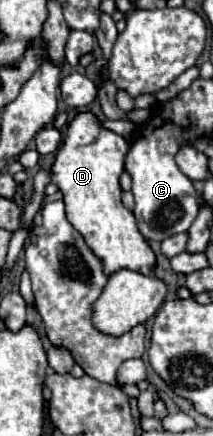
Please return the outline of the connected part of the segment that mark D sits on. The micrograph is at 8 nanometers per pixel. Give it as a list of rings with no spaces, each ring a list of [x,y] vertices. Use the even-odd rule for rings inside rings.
[[[78,113],[66,131],[66,137],[56,151],[56,159],[50,171],[50,179],[64,195],[68,221],[82,233],[90,249],[104,261],[104,273],[114,273],[116,269],[140,269],[140,273],[150,273],[156,257],[148,241],[140,235],[132,211],[128,211],[120,201],[118,177],[124,171],[124,153],[128,151],[128,141],[100,125],[94,113]]]

